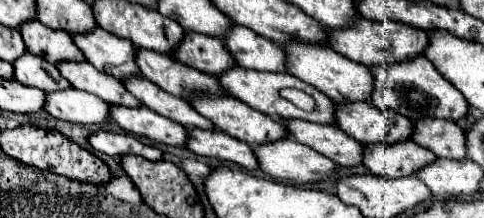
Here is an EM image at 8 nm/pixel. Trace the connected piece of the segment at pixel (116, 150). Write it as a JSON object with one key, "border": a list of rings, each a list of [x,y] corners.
{"border":[[[93,131],[89,135],[89,145],[95,151],[101,151],[111,157],[121,157],[121,155],[141,155],[149,161],[159,161],[163,159],[163,153],[157,147],[145,145],[137,141],[133,135],[123,135],[123,133],[109,133],[109,131]]]}

